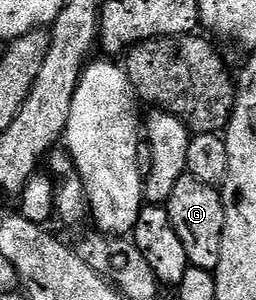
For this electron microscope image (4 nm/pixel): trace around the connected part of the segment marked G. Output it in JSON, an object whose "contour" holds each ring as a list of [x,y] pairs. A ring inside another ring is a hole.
{"contour":[[[187,173],[182,180],[178,180],[178,184],[174,184],[174,192],[170,192],[166,209],[174,224],[174,232],[178,232],[178,240],[182,240],[182,248],[186,248],[189,263],[214,272],[222,256],[224,199],[221,191],[210,184],[202,184],[202,180]]]}

